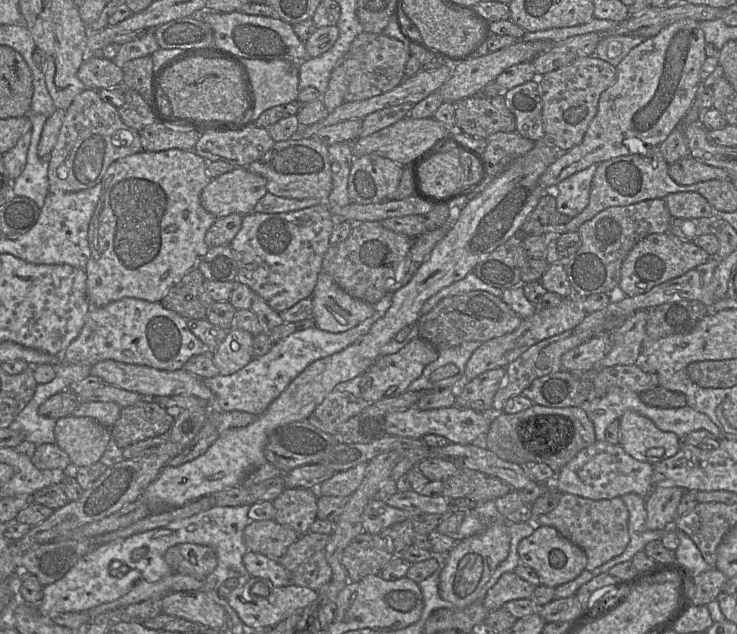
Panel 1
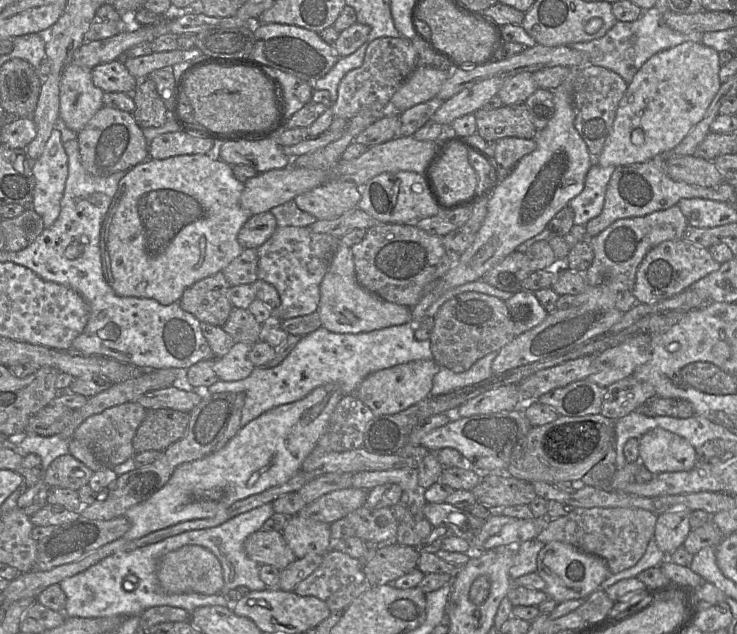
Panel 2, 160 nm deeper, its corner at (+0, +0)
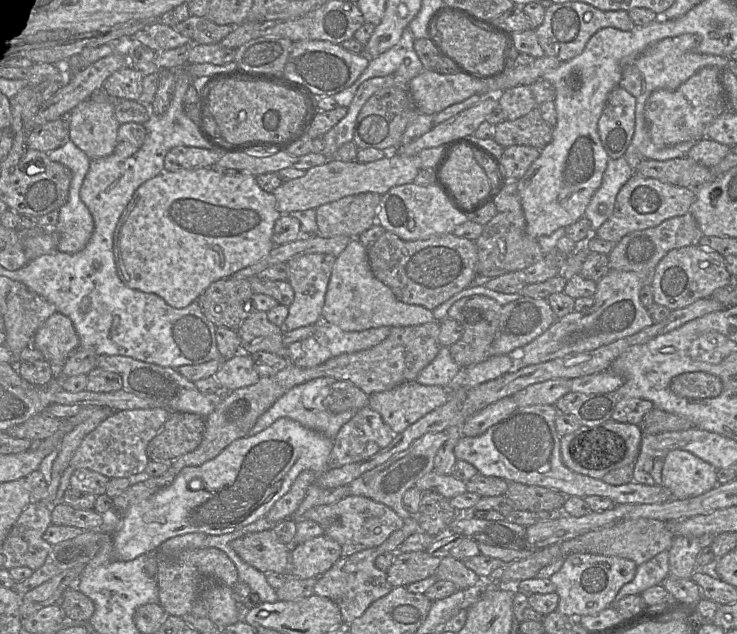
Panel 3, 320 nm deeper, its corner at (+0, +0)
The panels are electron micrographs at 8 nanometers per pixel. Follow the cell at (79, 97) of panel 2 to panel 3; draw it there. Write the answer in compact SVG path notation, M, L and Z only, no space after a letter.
M96 95L78 104L65 118L69 123L69 139L90 159L98 159L113 154L120 123L116 120L114 103Z

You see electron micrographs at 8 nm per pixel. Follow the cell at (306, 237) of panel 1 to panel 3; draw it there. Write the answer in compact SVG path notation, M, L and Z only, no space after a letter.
M310 253L295 256L286 263L288 267L288 282L294 290L294 300L293 303L289 306L289 312L286 320L280 326L282 333L292 331L304 326L314 325L316 323L320 325L322 322L322 309L325 301L325 295L335 260L336 257L329 254Z

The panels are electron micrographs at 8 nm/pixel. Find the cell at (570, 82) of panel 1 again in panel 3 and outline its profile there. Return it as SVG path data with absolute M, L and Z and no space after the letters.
M621 86L610 93L598 121L598 133L610 159L618 159L632 143L636 124L636 98Z

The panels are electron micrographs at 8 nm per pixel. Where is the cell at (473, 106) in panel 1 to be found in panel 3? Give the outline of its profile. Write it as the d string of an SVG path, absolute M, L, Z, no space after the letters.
M537 108L516 120L505 120L495 125L494 140L506 148L524 145L542 150L553 138L551 127Z

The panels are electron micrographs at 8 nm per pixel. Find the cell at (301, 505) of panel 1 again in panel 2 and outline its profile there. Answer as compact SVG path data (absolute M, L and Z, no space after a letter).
M300 514L288 517L281 534L296 558L313 554L324 556L330 550L329 524Z

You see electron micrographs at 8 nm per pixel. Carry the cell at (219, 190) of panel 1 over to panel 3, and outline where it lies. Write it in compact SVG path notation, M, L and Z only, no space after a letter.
M388 152L384 158L368 163L334 159L308 169L303 177L283 181L273 194L277 210L283 215L293 211L316 209L346 196L367 192L382 195L392 187L414 182L420 170L419 156L401 156L396 152Z

